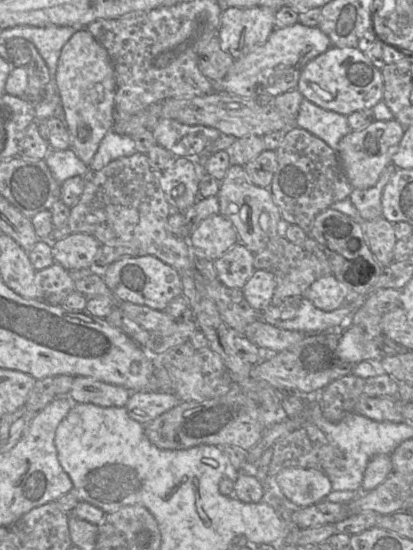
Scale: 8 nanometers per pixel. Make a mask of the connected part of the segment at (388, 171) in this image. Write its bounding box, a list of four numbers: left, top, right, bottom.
[349,163,397,220]

